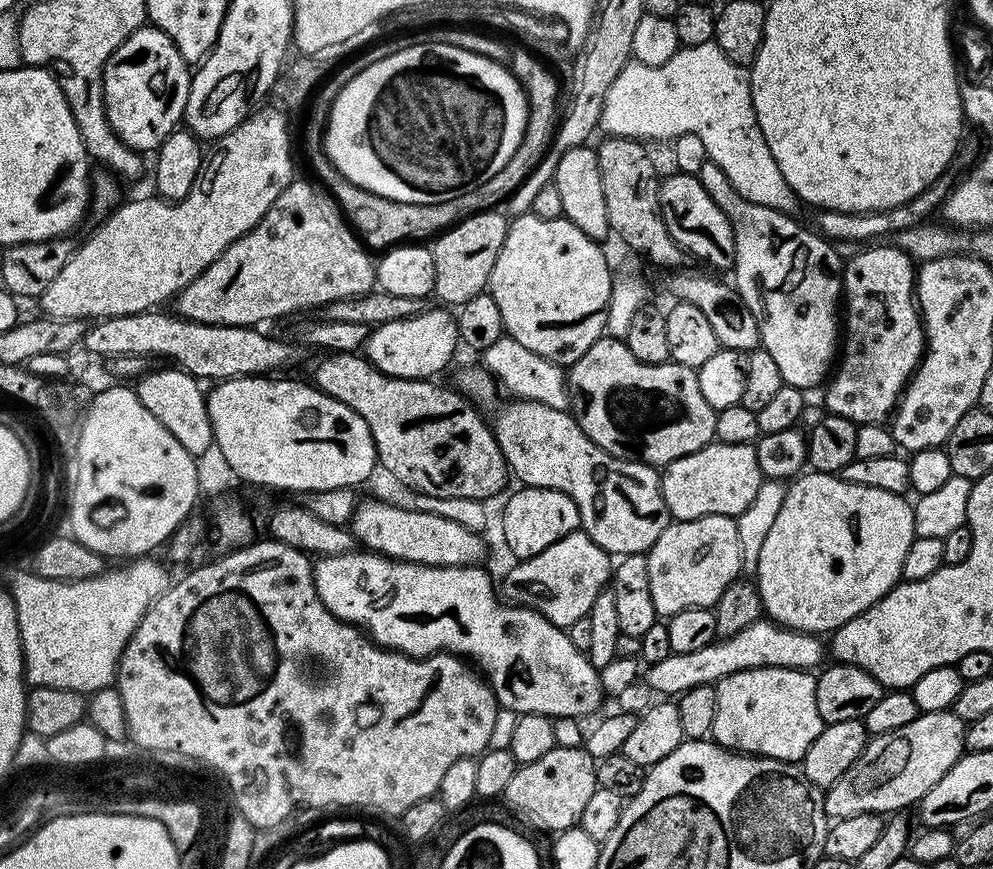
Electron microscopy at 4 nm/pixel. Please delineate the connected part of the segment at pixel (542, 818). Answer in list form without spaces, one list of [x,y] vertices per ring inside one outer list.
[[[554,747],[550,754],[542,754],[538,762],[517,767],[514,778],[510,778],[510,786],[506,786],[503,799],[509,800],[538,827],[549,828],[552,834],[565,832],[567,828],[579,825],[582,810],[586,810],[586,805],[590,803],[590,794],[596,792],[596,766],[597,761],[583,747]]]

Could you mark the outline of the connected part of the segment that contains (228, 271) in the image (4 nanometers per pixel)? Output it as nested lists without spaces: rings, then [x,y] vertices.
[[[293,179],[292,183],[274,198],[270,210],[246,234],[242,234],[194,282],[174,297],[175,315],[183,320],[193,320],[203,324],[221,324],[250,328],[260,326],[263,320],[276,320],[279,316],[288,316],[291,312],[300,312],[303,308],[323,309],[330,302],[342,298],[354,298],[373,291],[376,284],[376,264],[371,260],[369,249],[365,248],[352,231],[344,213],[334,203],[323,187],[317,186],[311,179]]]

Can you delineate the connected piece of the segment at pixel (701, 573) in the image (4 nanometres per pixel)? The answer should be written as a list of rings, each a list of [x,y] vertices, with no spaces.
[[[703,516],[670,522],[646,555],[650,570],[650,598],[654,598],[654,610],[660,618],[691,608],[715,609],[726,586],[733,584],[742,572],[738,526],[731,516]]]

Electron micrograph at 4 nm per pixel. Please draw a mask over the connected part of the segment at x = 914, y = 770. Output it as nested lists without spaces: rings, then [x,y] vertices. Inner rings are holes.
[[[921,712],[910,726],[902,726],[899,730],[890,730],[890,734],[882,734],[869,739],[868,744],[862,750],[862,754],[824,792],[824,809],[830,818],[839,818],[841,816],[853,816],[854,814],[866,814],[874,812],[877,814],[896,814],[901,810],[908,810],[911,806],[919,805],[920,800],[942,779],[942,774],[954,766],[960,757],[966,751],[965,747],[965,729],[966,725],[963,720],[957,718],[955,712]]]

